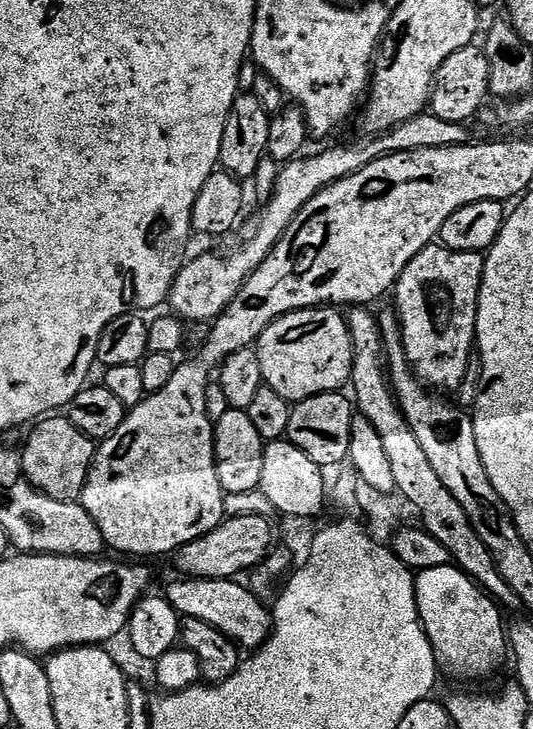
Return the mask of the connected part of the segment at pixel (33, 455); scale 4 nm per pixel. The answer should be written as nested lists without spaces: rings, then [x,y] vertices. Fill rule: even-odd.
[[[66,416],[58,417],[45,417],[31,429],[33,432],[20,452],[22,473],[25,481],[48,497],[58,501],[75,501],[84,488],[97,445],[70,423]]]

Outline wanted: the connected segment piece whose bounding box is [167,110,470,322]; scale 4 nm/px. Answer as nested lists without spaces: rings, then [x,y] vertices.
[[[425,110],[420,115],[394,126],[388,132],[381,132],[368,138],[372,140],[364,140],[361,144],[344,144],[341,148],[328,148],[317,156],[304,154],[297,159],[287,161],[280,169],[272,196],[263,205],[264,209],[261,210],[248,240],[242,241],[237,248],[232,248],[221,256],[216,252],[208,252],[205,256],[194,257],[193,255],[181,268],[167,298],[167,303],[172,304],[171,311],[184,322],[215,321],[242,290],[250,274],[254,274],[254,270],[258,270],[258,266],[266,262],[270,250],[274,250],[274,246],[280,241],[290,222],[294,222],[294,218],[300,213],[302,206],[310,202],[310,198],[314,198],[324,188],[329,188],[334,182],[362,170],[367,164],[383,156],[395,152],[469,143],[470,136],[466,129],[464,124],[446,122],[446,118],[438,118],[432,115],[431,111]]]

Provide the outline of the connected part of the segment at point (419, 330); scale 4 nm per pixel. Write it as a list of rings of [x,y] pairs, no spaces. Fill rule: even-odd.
[[[433,242],[409,262],[396,280],[394,311],[400,321],[404,356],[417,380],[429,389],[456,388],[468,376],[468,359],[471,356],[473,359],[476,343],[476,315],[483,277],[484,256],[481,253],[450,250],[439,242]]]

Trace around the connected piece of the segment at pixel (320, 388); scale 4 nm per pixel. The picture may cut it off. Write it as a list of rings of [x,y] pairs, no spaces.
[[[335,307],[303,308],[279,316],[255,345],[264,383],[289,402],[339,392],[352,379],[352,339],[348,322]]]

